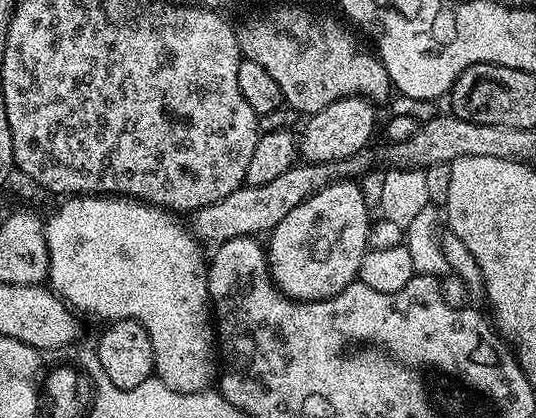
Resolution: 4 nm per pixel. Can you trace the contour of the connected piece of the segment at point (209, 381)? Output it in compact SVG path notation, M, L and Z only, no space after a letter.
M71 195L55 214L45 221L47 230L47 250L49 251L49 267L47 268L47 281L50 288L62 301L67 302L76 314L84 318L96 317L102 323L124 321L133 319L140 321L149 331L149 339L153 339L153 355L155 356L154 376L160 377L165 387L173 387L173 391L182 393L201 393L210 390L217 381L217 330L213 320L211 296L207 286L208 258L203 257L204 246L198 237L191 232L186 224L178 221L176 214L160 205L149 205L146 201L136 200L134 197L120 197L118 195Z

